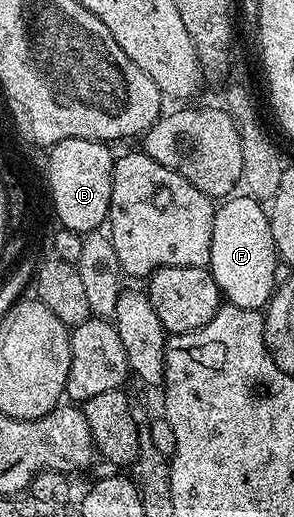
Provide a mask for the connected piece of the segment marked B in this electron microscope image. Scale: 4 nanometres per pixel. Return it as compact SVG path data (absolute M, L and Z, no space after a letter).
M61 140L58 150L51 159L51 186L55 190L55 209L62 215L62 229L71 230L74 234L88 235L98 231L106 223L109 204L113 196L113 168L116 155L111 154L112 147L106 142L97 140Z

